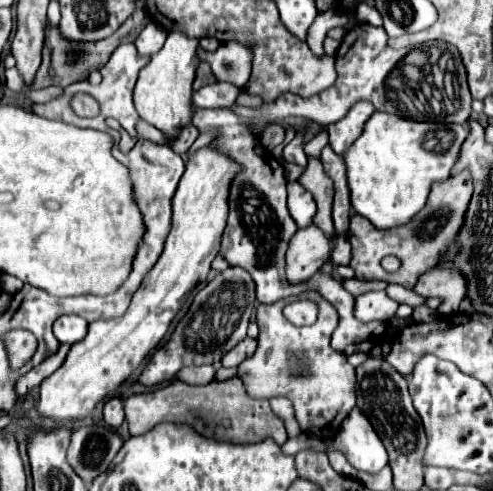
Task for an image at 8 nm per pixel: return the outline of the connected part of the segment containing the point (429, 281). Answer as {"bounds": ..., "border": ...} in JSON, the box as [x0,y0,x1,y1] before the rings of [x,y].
{"bounds":[415,269,467,315],"border":[[[431,269],[417,281],[415,289],[423,297],[443,297],[443,305],[437,309],[443,315],[457,315],[459,303],[467,293],[465,277],[459,269]]]}

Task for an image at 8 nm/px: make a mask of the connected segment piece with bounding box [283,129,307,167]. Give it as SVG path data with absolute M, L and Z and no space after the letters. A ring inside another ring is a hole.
M303 129L297 133L297 137L285 145L283 149L283 157L285 161L291 161L291 163L299 163L301 167L307 165L307 155L303 153L303 145L305 145L305 133Z

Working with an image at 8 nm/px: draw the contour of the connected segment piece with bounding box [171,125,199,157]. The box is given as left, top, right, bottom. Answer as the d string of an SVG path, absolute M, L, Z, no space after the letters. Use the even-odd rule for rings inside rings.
M189 125L189 127L179 135L177 143L171 143L171 147L173 147L173 151L177 151L181 157L187 157L187 151L189 151L189 147L195 143L197 137L199 137L199 131L197 131L193 125Z

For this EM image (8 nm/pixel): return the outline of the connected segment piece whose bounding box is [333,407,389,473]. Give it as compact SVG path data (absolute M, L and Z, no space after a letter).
M353 407L343 419L337 437L333 439L333 449L341 451L359 471L379 473L389 463L381 439L359 407Z

